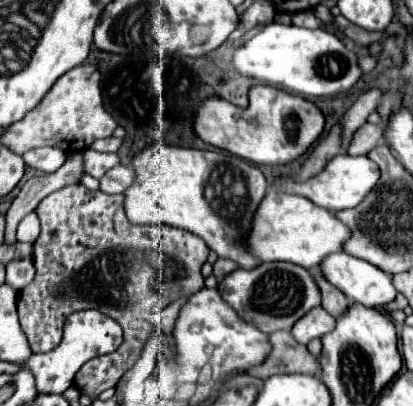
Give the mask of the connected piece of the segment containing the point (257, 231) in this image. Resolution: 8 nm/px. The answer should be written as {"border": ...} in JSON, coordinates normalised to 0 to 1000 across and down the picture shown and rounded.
{"border":[[[646,473],[627,502],[603,576],[593,581],[593,606],[603,626],[627,645],[705,645],[743,665],[763,665],[792,626],[821,621],[831,596],[845,586],[845,562],[806,532],[806,522],[763,507],[734,483]]]}

